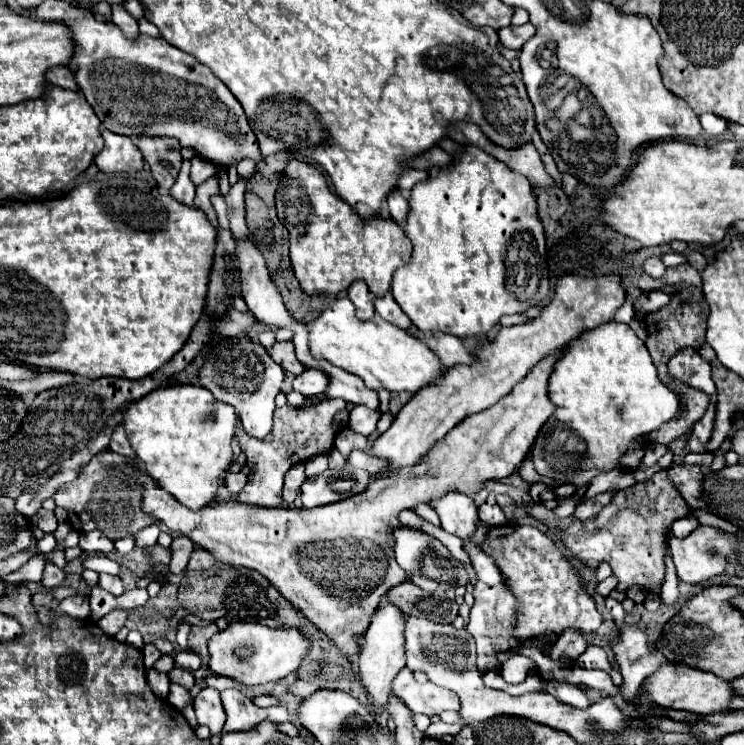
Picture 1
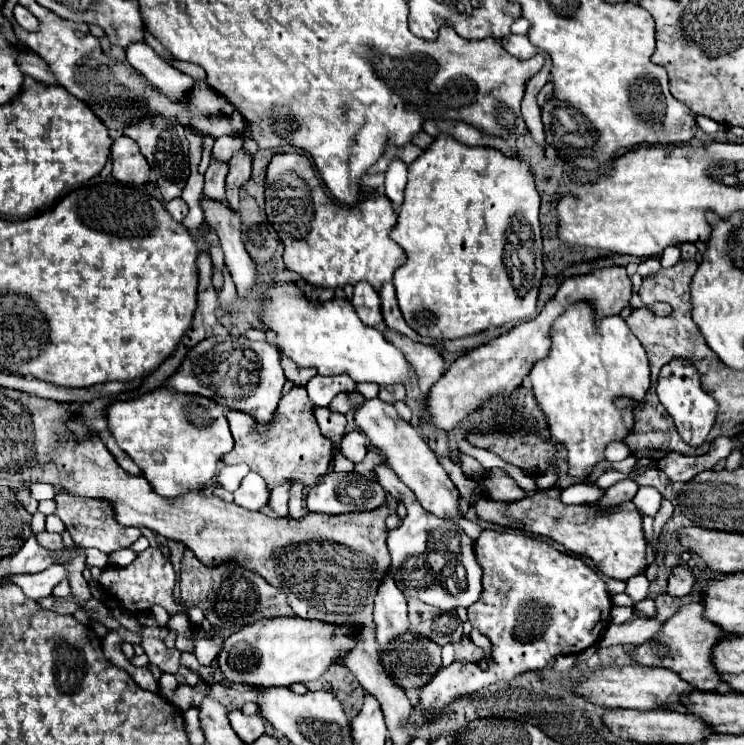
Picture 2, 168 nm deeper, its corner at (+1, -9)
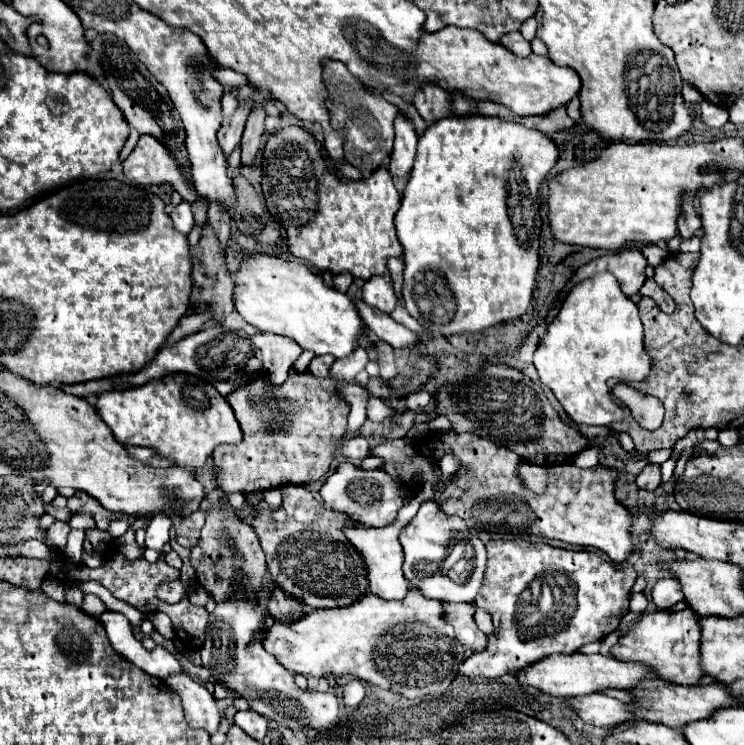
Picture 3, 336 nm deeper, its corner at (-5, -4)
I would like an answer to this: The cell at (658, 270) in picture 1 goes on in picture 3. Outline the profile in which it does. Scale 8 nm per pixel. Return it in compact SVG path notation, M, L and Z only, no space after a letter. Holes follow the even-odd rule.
M656 245L656 247L642 247L642 255L646 257L648 265L658 267L658 265L662 265L662 261L666 259L668 253L666 253L666 249L662 245Z

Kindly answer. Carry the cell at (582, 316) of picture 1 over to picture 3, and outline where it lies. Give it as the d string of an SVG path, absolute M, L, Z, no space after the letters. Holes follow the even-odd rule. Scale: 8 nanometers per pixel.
M632 247L632 249L624 249L620 253L608 253L604 257L592 259L590 263L586 263L578 269L574 281L564 289L564 295L570 291L572 285L576 285L600 271L610 271L618 279L624 295L630 297L630 295L638 293L640 287L644 285L644 255L640 253L640 249Z

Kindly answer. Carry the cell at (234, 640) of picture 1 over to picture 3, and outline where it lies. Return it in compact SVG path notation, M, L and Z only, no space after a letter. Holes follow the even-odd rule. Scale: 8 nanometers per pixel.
M410 587L408 595L400 601L386 601L368 593L364 599L352 603L352 607L312 609L296 623L274 623L264 631L264 647L290 673L300 673L306 677L354 675L406 699L416 699L430 693L440 695L454 683L458 677L458 667L464 663L464 647L456 641L454 629L442 619L442 613L442 601L426 599L422 591L416 591L416 587Z

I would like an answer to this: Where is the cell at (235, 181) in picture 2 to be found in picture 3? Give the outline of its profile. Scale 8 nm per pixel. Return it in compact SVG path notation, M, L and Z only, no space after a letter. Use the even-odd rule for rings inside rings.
M256 105L246 121L246 129L242 135L242 165L250 165L260 149L262 135L264 135L264 119L266 119L264 107Z

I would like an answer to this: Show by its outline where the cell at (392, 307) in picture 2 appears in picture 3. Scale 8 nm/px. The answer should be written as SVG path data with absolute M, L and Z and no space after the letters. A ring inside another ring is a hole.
M392 257L388 259L388 271L392 275L392 281L394 281L394 291L396 291L396 297L402 299L402 279L404 279L404 259L402 257Z

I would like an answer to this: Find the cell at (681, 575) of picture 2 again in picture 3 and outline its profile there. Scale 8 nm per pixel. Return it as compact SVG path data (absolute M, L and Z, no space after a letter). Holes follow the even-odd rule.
M660 579L652 587L652 601L658 609L670 609L682 599L684 599L684 595L682 595L680 583L676 579Z

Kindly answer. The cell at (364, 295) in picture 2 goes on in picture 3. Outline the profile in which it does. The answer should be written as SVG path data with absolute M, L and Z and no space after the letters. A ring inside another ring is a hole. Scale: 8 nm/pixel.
M384 273L380 277L368 279L364 283L364 287L362 287L362 299L370 307L374 307L374 309L384 311L384 313L390 313L396 307L396 303L398 303L398 299L394 295L394 287L392 287L390 275Z

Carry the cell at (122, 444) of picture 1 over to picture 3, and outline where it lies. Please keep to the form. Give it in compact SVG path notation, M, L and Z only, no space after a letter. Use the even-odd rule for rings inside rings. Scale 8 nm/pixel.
M128 445L126 449L138 461L148 461L148 459L152 459L156 455L156 451L154 449L148 449L148 447L132 447L132 445Z

